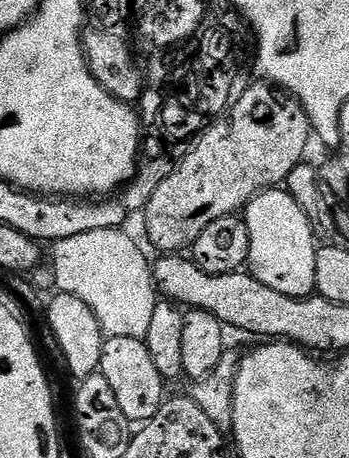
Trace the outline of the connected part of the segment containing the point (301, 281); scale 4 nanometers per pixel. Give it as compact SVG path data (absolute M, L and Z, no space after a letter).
M271 189L259 191L244 208L244 218L248 237L250 238L250 262L248 264L249 274L255 275L262 280L264 285L275 286L279 289L288 289L288 293L297 299L304 299L314 291L314 258L318 252L316 242L314 243L314 227L312 219L306 215L290 196L286 189Z

